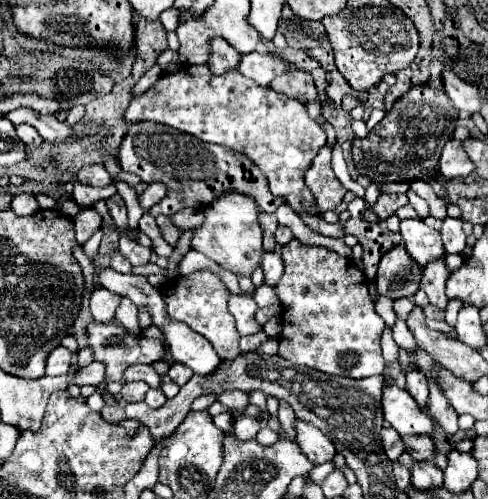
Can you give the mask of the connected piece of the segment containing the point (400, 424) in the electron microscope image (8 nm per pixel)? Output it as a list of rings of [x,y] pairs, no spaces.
[[[396,385],[382,389],[382,413],[400,435],[430,435],[434,431],[432,419],[416,405],[408,391]]]

